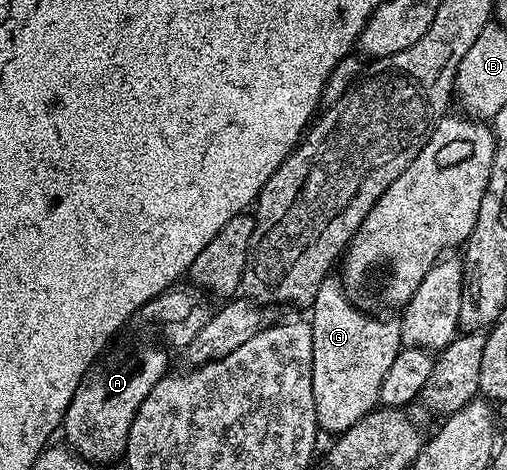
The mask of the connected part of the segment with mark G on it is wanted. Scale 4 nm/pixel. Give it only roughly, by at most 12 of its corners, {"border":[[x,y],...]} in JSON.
{"border":[[334,278],[309,312],[313,406],[342,434],[380,407],[399,320]]}

